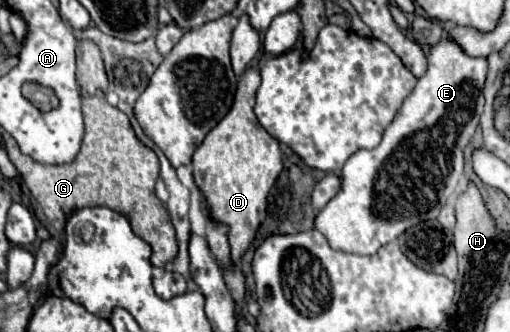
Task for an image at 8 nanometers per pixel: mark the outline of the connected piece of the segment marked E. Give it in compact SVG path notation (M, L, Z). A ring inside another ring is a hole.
M442 38L428 54L428 70L418 78L414 90L404 98L394 120L384 130L382 142L372 150L354 152L342 168L340 192L318 212L314 228L320 230L334 250L352 254L376 254L376 250L396 240L404 230L424 220L438 218L440 208L454 194L464 174L464 148L470 144L484 110L482 86L486 80L486 58L470 58L464 50Z

